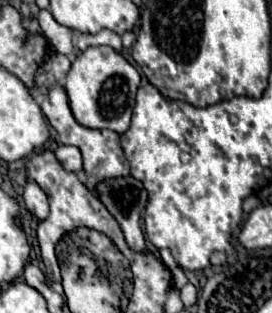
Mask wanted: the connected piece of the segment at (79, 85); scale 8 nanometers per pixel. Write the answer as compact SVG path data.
M89 47L73 61L65 79L65 91L71 113L79 125L89 129L111 129L123 135L131 125L133 101L139 83L139 71L129 61L125 61L123 55L109 47Z

